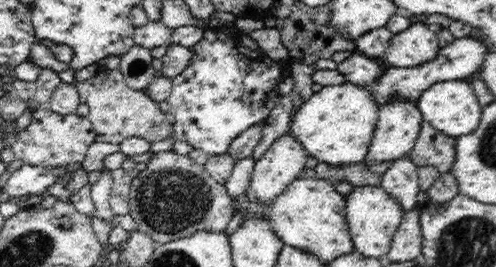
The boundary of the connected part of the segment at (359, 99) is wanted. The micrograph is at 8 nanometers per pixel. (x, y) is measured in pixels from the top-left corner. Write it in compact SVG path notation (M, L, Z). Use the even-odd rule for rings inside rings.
M345 82L323 87L295 112L290 124L290 134L303 145L310 156L315 156L318 162L327 162L330 166L360 163L365 160L375 133L380 106L369 85Z

